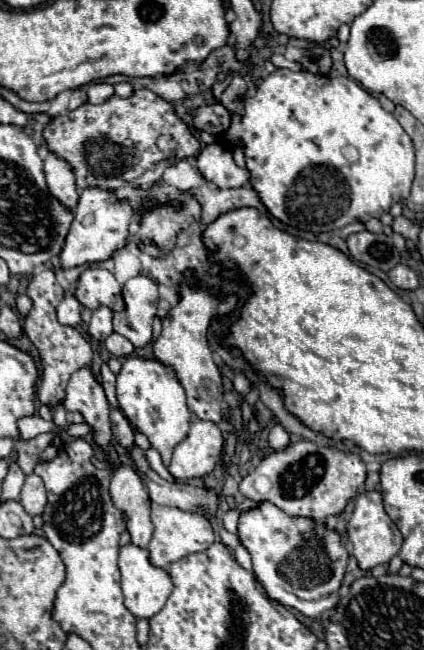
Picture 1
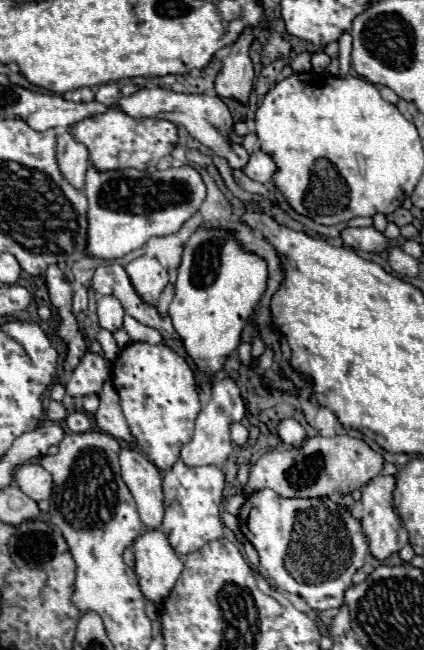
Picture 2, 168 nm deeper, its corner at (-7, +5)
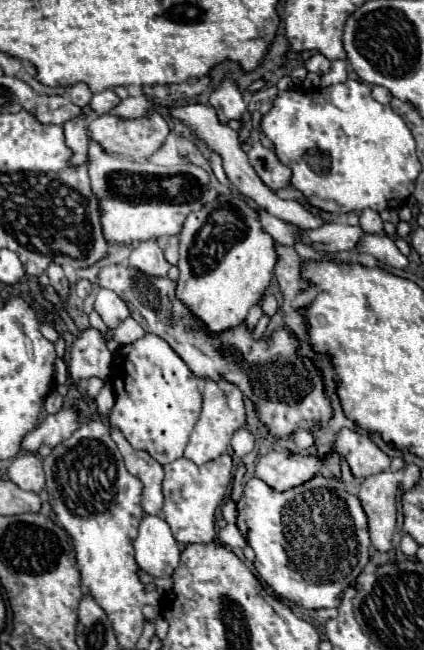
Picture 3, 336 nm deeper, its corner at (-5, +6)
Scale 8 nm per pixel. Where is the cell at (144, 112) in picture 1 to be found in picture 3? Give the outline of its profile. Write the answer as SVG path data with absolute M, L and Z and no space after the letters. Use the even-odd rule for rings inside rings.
M154 111L150 117L142 117L142 119L122 119L116 115L100 115L88 121L88 131L90 131L90 139L100 143L106 153L120 153L132 159L148 159L164 145L166 135L170 133L170 127L164 121L164 117Z

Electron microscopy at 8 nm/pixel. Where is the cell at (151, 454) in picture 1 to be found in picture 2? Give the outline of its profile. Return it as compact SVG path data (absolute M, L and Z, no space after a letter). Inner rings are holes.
M110 380L104 382L104 388L100 392L100 408L94 418L96 418L96 424L100 430L112 434L118 440L126 440L126 442L134 444L132 434L128 434L124 414L120 414L120 398Z

